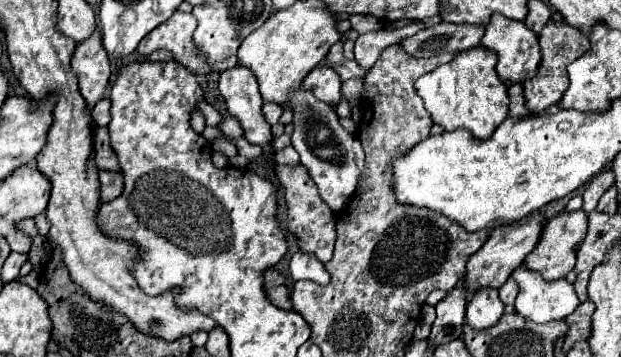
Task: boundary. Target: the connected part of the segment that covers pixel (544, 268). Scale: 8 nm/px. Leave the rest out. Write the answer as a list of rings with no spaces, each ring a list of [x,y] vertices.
[[[564,210],[564,212],[560,212],[558,216],[550,218],[544,224],[544,230],[540,234],[540,242],[530,252],[530,256],[524,260],[524,266],[528,270],[540,272],[544,280],[564,278],[576,264],[576,252],[578,252],[578,246],[582,244],[582,240],[586,238],[586,230],[588,230],[588,216],[586,216],[584,210],[576,210],[576,212]]]

